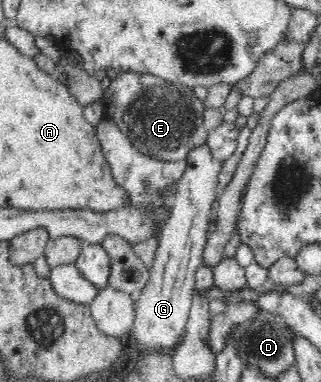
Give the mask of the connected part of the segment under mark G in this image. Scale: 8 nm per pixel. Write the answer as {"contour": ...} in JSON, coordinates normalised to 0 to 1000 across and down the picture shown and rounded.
{"contour":[[[645,374],[617,380],[579,411],[579,442],[555,469],[555,487],[530,529],[530,563],[502,594],[505,620],[495,628],[474,699],[464,704],[461,743],[417,780],[417,851],[408,874],[436,916],[467,921],[536,921],[567,895],[579,864],[598,788],[611,754],[611,707],[632,688],[632,657],[645,639],[645,599],[654,581],[660,531],[673,526],[673,482],[692,424],[654,401]]]}

